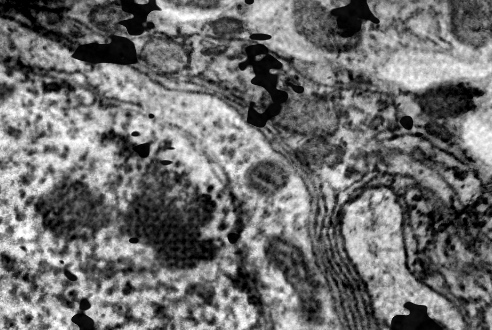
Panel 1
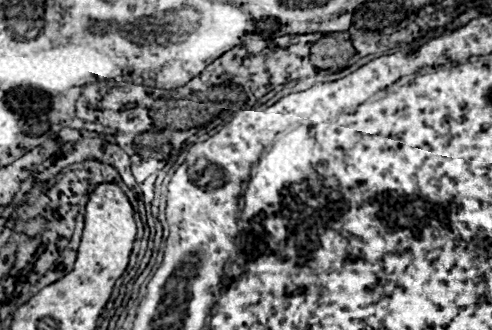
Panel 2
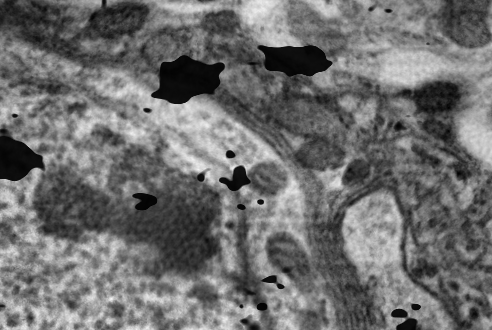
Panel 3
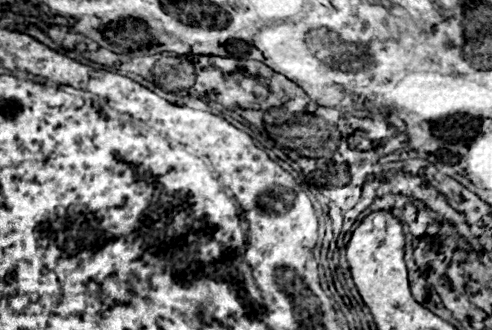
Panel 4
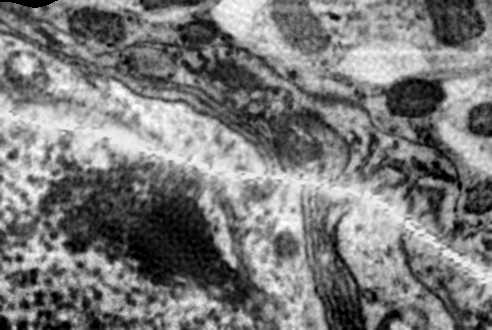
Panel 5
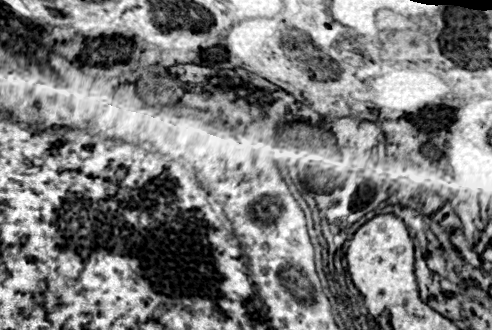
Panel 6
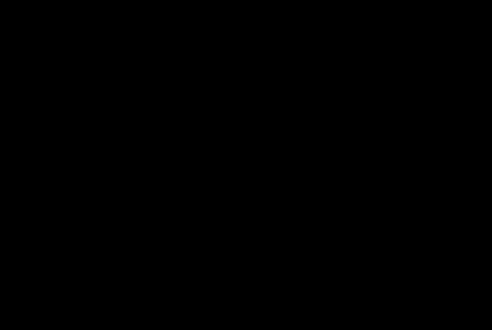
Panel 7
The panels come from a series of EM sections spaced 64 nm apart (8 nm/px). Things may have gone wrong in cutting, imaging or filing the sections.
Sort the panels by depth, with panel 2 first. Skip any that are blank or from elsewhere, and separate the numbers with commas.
2, 4, 1, 3, 6, 5

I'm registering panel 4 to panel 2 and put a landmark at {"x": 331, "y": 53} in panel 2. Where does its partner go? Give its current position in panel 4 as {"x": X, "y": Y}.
{"x": 176, "y": 72}

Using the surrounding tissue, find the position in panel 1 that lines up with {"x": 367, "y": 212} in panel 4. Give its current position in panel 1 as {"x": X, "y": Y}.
{"x": 363, "y": 187}

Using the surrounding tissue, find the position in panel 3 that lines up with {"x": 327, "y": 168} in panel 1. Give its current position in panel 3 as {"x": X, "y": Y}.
{"x": 328, "y": 170}

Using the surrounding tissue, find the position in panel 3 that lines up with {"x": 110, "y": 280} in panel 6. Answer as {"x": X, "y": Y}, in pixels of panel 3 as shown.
{"x": 96, "y": 258}

